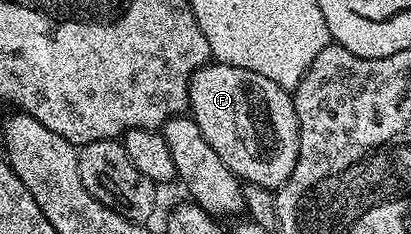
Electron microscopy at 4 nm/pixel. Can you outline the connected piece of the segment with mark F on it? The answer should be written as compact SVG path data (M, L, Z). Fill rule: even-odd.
M212 61L193 72L187 98L190 118L205 133L205 141L244 184L278 189L293 173L299 152L299 122L288 88L261 77L261 73Z

